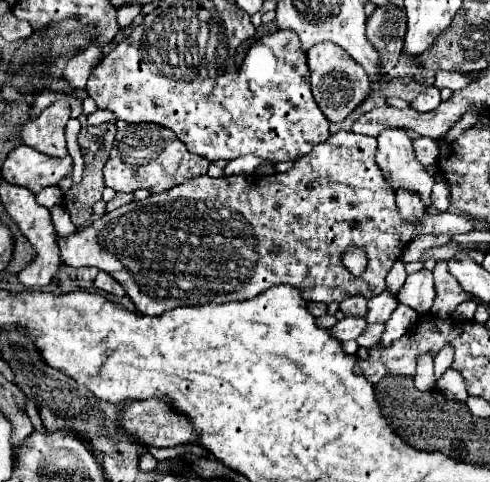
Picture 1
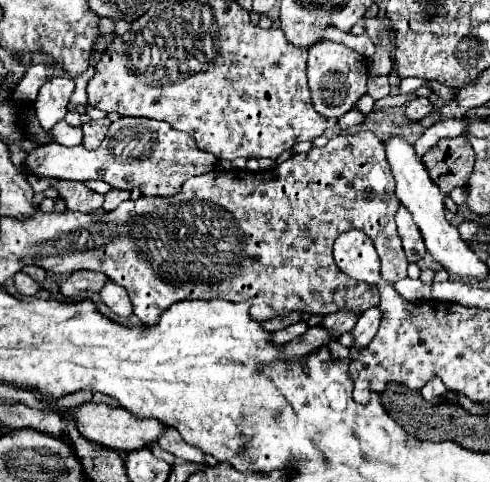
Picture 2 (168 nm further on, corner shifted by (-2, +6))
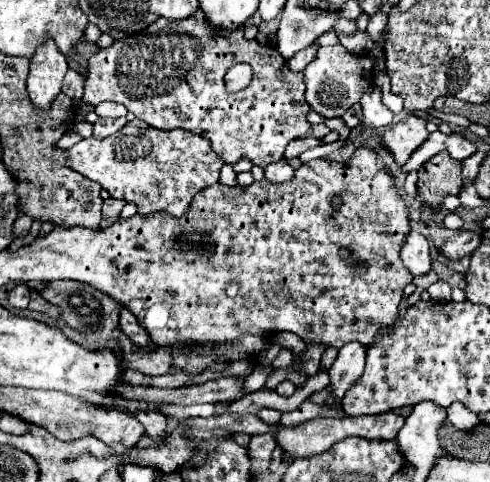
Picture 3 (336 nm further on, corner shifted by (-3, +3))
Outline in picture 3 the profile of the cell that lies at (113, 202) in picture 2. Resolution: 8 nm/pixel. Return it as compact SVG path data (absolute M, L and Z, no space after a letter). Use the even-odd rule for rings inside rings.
M106 199L106 201L102 203L102 217L104 217L104 219L118 219L122 207L124 207L124 201Z

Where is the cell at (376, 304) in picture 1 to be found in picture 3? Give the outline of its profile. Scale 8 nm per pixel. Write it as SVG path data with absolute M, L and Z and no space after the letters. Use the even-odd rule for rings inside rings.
M346 343L340 351L332 367L328 369L330 385L332 385L332 395L342 403L346 391L360 379L364 373L364 361L366 361L366 351L360 343Z

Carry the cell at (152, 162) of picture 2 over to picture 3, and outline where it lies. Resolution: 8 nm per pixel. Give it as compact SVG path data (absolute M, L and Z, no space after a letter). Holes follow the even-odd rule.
M140 119L128 121L116 135L110 135L102 141L94 137L82 139L68 151L68 163L80 175L86 175L88 179L100 183L102 189L106 189L112 199L124 199L126 203L134 203L138 207L138 213L144 217L158 211L168 213L172 217L186 215L194 195L204 187L216 183L220 179L220 167L224 165L224 161L220 161L220 155L216 155L216 151L212 149L210 139L192 135L184 129L174 129L174 131L152 129Z

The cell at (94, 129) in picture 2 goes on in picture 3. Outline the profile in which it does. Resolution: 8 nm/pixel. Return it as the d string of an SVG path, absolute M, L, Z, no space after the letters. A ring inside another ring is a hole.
M118 117L118 119L98 119L94 123L94 137L96 139L104 139L112 133L116 133L118 129L122 129L126 125L126 117Z

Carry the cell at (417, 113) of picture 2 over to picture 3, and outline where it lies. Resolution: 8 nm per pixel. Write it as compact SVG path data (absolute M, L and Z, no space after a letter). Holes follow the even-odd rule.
M410 113L406 115L406 119L394 123L390 129L386 129L382 133L382 141L380 145L392 153L394 161L398 167L402 167L408 157L428 139L428 129L424 119L420 119L418 115Z

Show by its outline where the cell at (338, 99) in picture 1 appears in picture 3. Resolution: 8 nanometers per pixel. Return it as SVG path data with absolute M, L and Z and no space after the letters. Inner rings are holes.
M340 43L320 47L314 61L304 69L304 83L306 83L306 101L308 105L320 113L322 117L342 117L352 105L356 105L362 93L372 85L374 75L374 61L362 53L360 57L348 53Z

